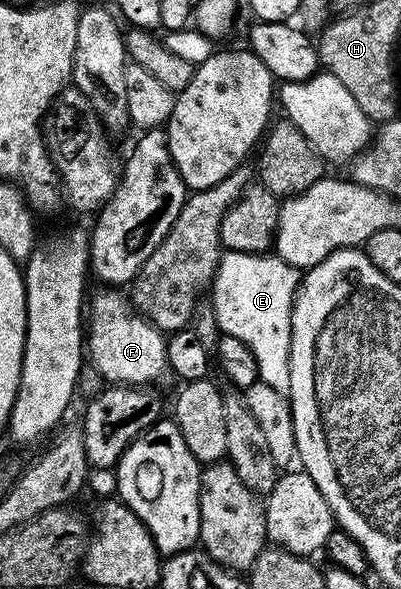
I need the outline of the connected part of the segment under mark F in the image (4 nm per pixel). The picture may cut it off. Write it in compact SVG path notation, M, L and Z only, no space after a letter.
M99 289L89 299L89 326L85 331L85 351L89 363L107 385L147 387L169 375L167 339L131 305L130 298L119 289Z

